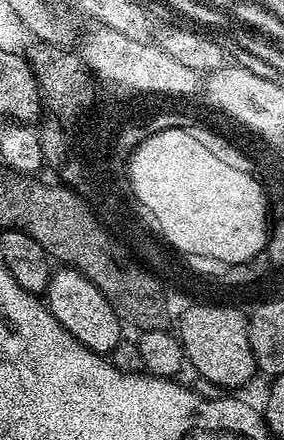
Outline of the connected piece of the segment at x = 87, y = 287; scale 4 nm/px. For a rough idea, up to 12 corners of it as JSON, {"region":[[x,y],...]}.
{"region":[[56,269],[51,315],[93,353],[121,339],[121,319],[80,270]]}

